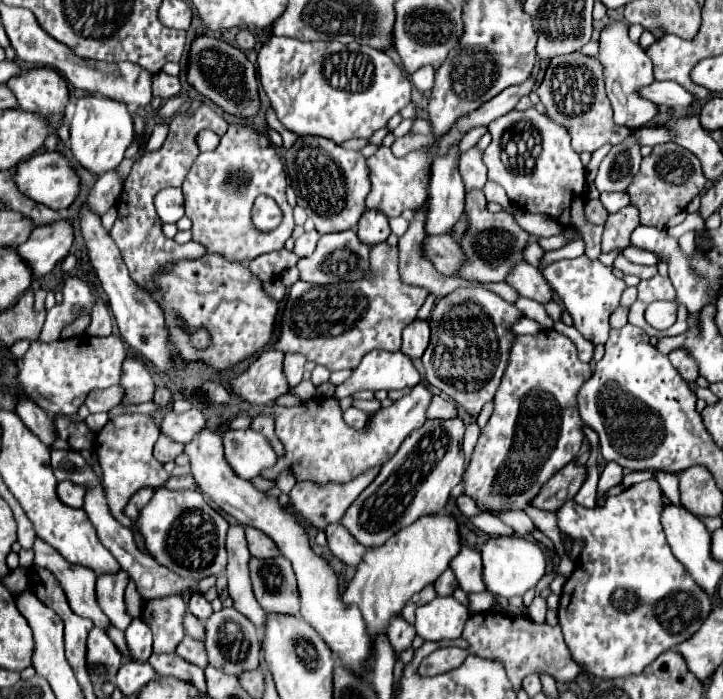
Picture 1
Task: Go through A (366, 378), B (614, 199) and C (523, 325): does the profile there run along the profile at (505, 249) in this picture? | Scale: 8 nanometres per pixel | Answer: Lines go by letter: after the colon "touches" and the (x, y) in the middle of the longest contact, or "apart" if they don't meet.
A: apart
B: apart
C: apart

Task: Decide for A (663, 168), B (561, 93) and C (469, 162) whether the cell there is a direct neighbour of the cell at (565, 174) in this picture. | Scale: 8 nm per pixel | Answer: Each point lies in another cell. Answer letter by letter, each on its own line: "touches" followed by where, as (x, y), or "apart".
A: apart
B: touches (565, 129)
C: touches (485, 165)

